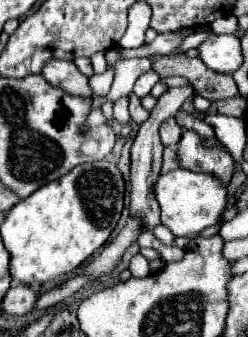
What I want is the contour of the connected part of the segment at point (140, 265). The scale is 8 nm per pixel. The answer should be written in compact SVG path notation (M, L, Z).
M136 254L136 256L130 260L130 272L132 272L132 276L138 276L138 278L150 274L148 260L146 260L142 254Z

